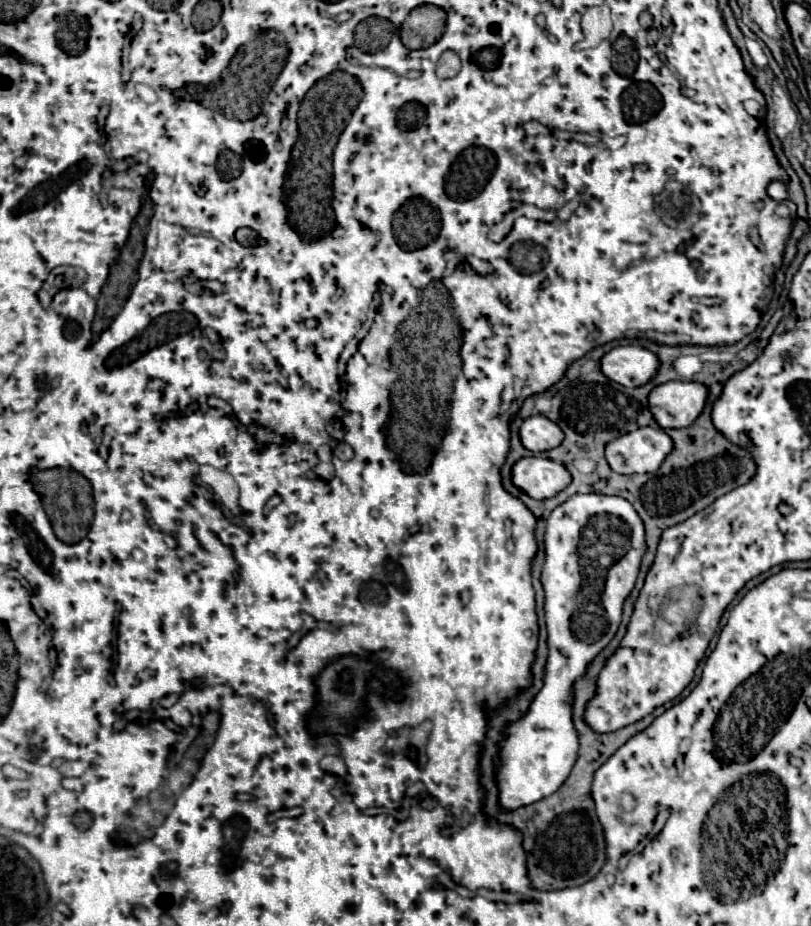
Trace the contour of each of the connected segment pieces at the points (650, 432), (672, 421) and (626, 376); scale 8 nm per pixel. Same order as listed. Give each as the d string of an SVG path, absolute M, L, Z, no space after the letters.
M637 428L607 444L605 456L609 466L619 474L645 474L657 472L671 450L673 440L665 430Z
M667 382L657 386L651 396L651 410L661 428L687 428L697 420L707 402L709 390L699 382Z
M617 346L601 358L603 374L623 386L647 384L659 370L655 352L643 346Z

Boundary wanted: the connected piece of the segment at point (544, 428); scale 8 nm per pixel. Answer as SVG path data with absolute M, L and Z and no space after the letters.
M541 414L527 418L521 424L519 434L521 434L523 446L533 452L545 452L545 450L557 448L563 442L561 428Z

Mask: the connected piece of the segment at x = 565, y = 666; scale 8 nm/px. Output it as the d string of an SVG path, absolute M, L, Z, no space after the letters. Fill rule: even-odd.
M575 494L551 512L545 530L545 552L547 556L541 572L549 634L545 684L529 706L527 716L509 724L507 740L501 742L499 750L501 770L497 778L501 786L501 802L511 810L553 794L567 780L577 760L579 738L571 718L573 684L613 640L621 624L623 602L635 588L641 558L645 554L645 528L635 508L621 496ZM609 570L611 580L605 586Z

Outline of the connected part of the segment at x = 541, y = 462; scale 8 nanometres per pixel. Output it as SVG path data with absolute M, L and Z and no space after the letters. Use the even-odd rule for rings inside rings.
M521 458L513 466L513 484L535 500L553 498L571 484L569 470L549 458Z

